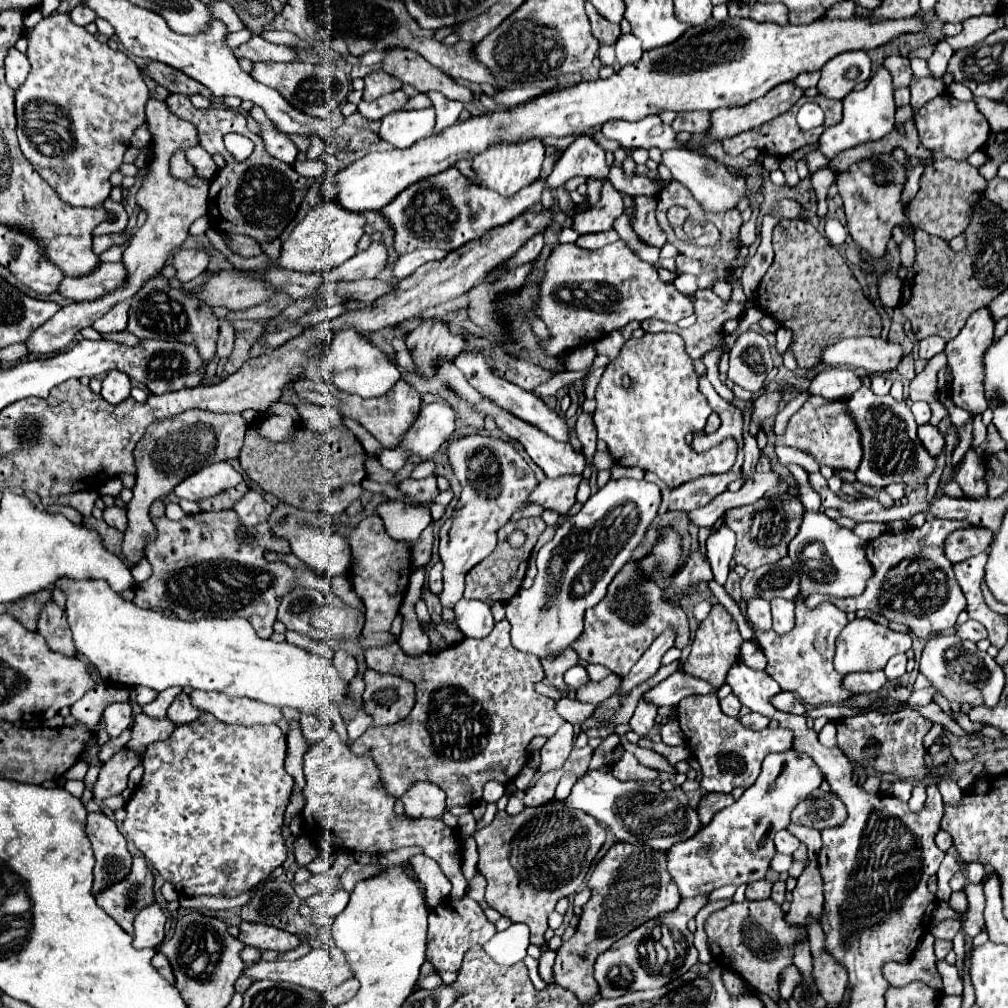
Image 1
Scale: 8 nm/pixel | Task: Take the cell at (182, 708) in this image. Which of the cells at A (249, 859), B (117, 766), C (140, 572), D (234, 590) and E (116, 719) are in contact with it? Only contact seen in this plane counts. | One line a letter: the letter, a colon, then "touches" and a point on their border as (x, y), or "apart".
A: touches (191, 720)
B: apart
C: apart
D: apart
E: apart

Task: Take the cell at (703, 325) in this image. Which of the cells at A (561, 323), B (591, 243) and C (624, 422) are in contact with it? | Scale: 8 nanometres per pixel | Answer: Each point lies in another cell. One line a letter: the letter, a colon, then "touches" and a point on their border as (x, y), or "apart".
A: touches (692, 304)
B: apart
C: touches (683, 343)

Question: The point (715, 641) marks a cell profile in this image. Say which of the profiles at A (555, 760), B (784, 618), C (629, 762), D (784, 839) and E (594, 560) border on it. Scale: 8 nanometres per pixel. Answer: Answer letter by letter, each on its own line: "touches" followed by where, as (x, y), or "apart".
A: apart
B: apart
C: apart
D: apart
E: apart

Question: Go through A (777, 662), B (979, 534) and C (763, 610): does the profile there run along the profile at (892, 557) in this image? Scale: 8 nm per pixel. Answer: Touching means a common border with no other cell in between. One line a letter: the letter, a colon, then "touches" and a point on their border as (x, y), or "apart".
A: touches (838, 607)
B: touches (947, 538)
C: apart

